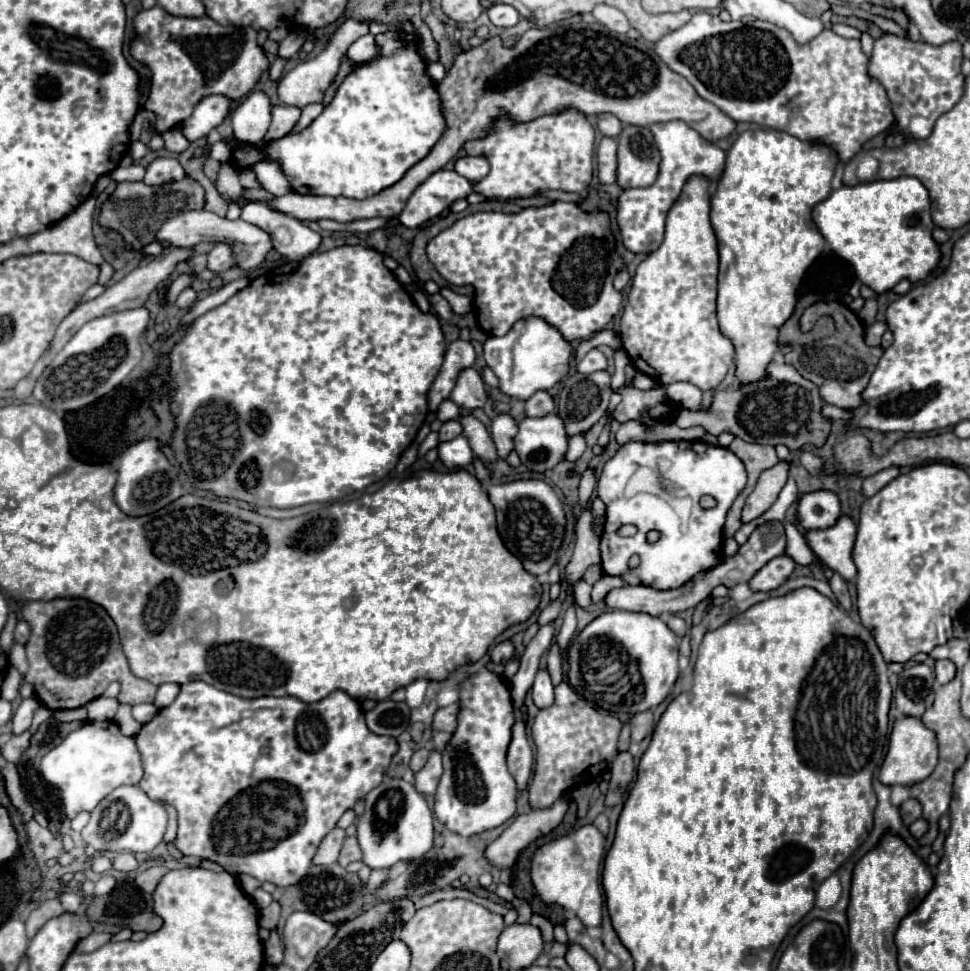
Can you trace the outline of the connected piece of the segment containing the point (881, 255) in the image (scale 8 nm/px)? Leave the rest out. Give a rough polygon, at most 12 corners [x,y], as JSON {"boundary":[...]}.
{"boundary":[[914,177],[840,187],[812,209],[830,249],[884,293],[938,263]]}

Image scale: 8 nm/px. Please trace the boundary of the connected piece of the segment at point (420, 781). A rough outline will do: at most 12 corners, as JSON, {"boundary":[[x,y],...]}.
{"boundary":[[432,751],[414,773],[414,787],[434,795],[442,777],[442,755]]}

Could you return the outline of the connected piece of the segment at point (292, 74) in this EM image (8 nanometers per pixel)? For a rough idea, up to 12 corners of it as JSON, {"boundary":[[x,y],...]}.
{"boundary":[[350,17],[328,45],[278,81],[286,105],[320,103],[346,49],[368,33]]}

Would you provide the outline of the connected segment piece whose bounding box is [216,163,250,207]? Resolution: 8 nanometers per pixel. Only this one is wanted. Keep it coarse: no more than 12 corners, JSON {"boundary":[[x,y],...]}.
{"boundary":[[220,163],[216,189],[224,201],[244,207],[250,199],[242,195],[236,169]]}

